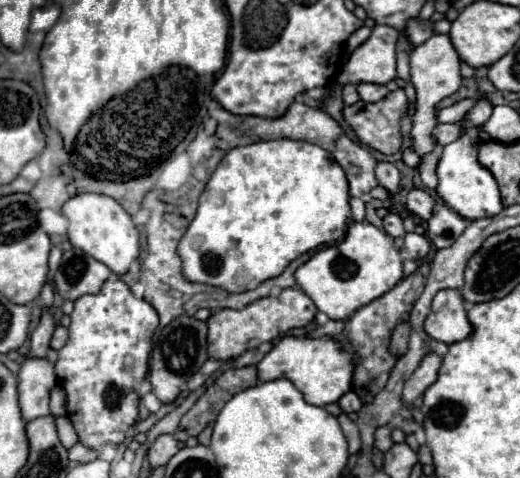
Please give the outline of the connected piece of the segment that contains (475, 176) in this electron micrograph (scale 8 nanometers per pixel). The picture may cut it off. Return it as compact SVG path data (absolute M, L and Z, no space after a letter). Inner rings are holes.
M480 98L476 100L476 104L464 114L464 118L458 122L462 126L462 134L456 142L444 146L442 150L442 158L436 166L436 176L438 176L438 196L444 200L444 204L452 210L456 210L462 218L466 220L478 220L478 218L486 218L492 214L498 214L504 206L500 200L500 190L496 184L496 178L492 176L492 172L488 168L484 168L478 162L478 150L480 144L492 140L492 136L484 130L484 124L490 120L492 116L492 102L488 98Z

